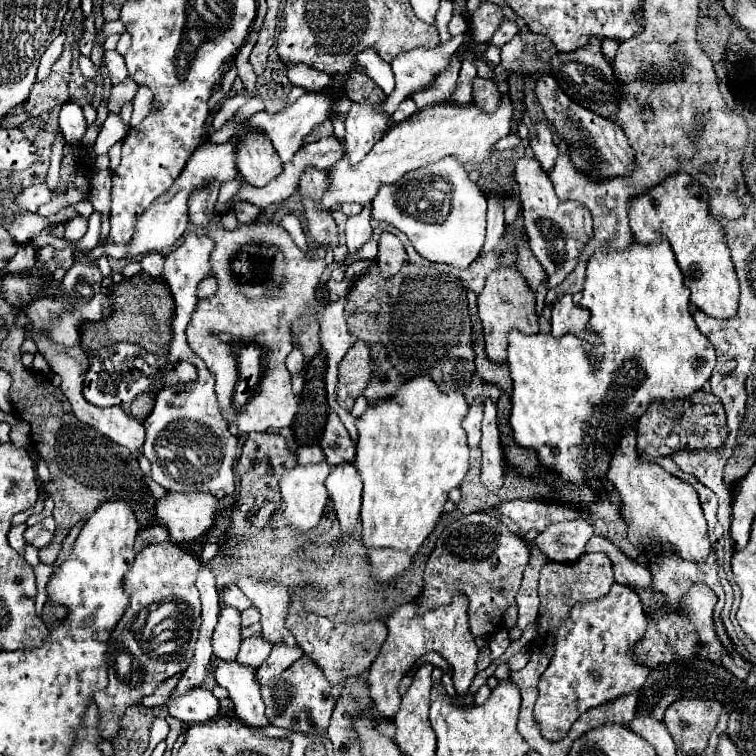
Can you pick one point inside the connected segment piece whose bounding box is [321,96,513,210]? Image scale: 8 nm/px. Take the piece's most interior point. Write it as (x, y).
(469, 134)

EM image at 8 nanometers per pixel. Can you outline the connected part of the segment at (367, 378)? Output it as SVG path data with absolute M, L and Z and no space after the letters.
M357 340L339 366L339 384L337 384L337 402L345 410L351 410L355 398L363 394L365 386L371 382L373 362L371 350L363 340Z

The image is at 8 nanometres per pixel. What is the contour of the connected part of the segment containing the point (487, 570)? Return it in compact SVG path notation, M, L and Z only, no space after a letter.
M485 512L467 514L451 522L437 538L423 570L423 588L417 598L417 606L423 614L449 604L455 594L463 594L469 600L471 634L493 636L503 628L503 612L515 604L515 594L519 590L527 560L529 548L525 540L509 532L501 520Z

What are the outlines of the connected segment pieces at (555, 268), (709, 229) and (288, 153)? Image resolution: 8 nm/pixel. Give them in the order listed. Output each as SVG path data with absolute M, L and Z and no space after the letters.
M519 158L515 164L515 180L521 188L521 206L523 206L523 220L525 220L525 232L529 238L529 246L535 254L535 258L541 262L549 276L549 286L557 286L569 276L577 262L581 252L585 250L587 242L593 236L593 222L591 212L585 210L579 202L561 202L555 194L555 188L549 180L549 176L543 174L537 160Z
M675 174L673 178L667 178L665 182L661 182L661 186L655 186L653 190L649 190L649 194L643 194L641 198L633 198L631 208L629 208L629 220L631 220L631 232L633 232L635 242L651 244L659 236L665 236L669 240L671 250L675 252L677 264L683 272L685 286L691 290L691 302L701 312L705 312L707 316L717 318L717 320L733 318L733 314L737 314L739 280L737 280L733 262L729 258L729 248L723 240L721 228L717 226L717 222L713 222L713 218L709 218L709 208L707 208L707 202L705 202L705 190L701 190L697 186L697 182L693 182L691 176Z
M303 94L291 106L285 106L277 114L257 112L243 122L245 130L261 130L277 150L281 162L289 162L293 154L303 146L303 138L323 120L329 120L329 106L333 106L333 94Z

